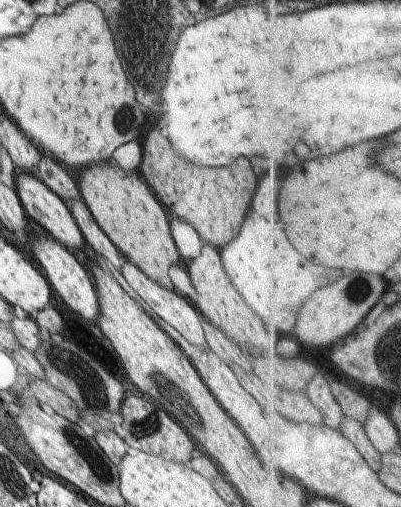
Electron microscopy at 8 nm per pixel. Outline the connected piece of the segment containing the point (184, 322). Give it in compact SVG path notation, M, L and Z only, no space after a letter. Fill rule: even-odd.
M129 260L125 261L119 270L123 274L123 277L125 277L125 281L131 286L131 289L133 289L164 322L179 331L179 333L193 345L198 345L202 348L207 347L202 328L201 314L195 310L195 307L191 306L191 303L187 302L187 299L175 289L170 290L161 284L155 283L155 281L147 277L141 269Z

